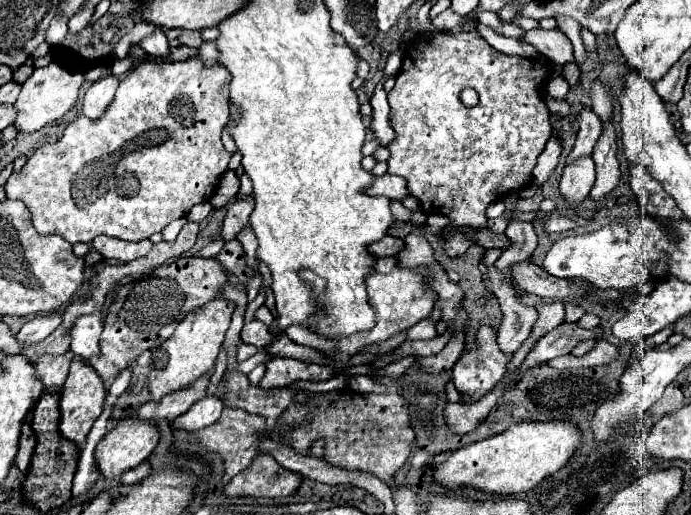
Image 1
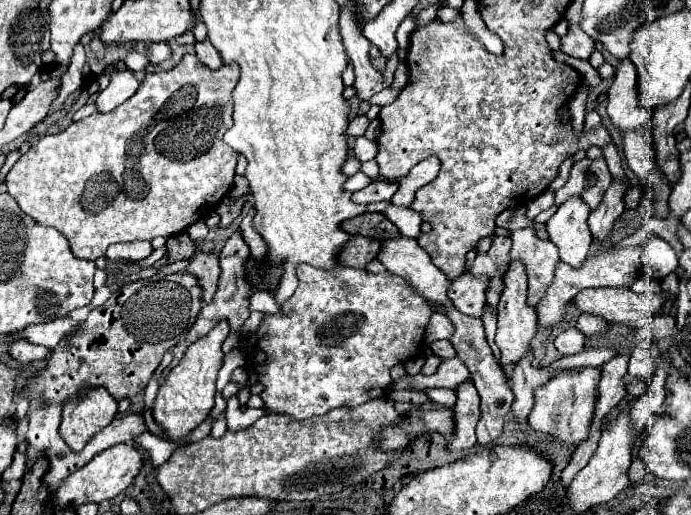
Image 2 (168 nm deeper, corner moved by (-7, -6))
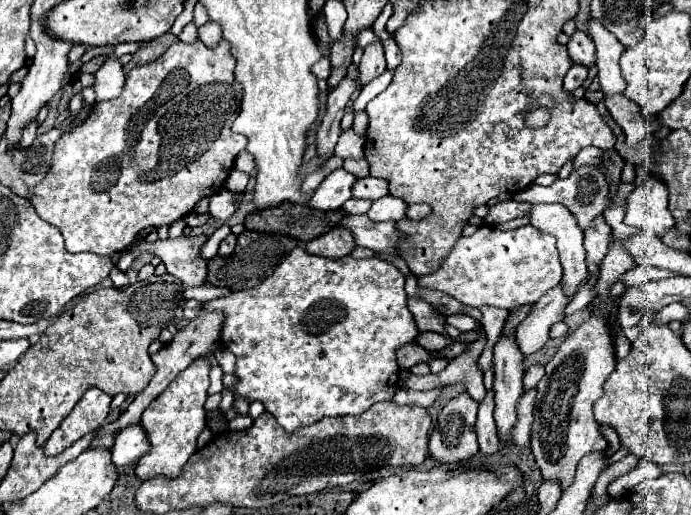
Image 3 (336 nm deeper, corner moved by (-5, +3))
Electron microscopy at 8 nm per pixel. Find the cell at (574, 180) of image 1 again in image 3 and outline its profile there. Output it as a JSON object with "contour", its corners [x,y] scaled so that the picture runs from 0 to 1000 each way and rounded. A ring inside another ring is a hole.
{"contour":[[[770,396],[767,431],[808,462],[808,489],[816,520],[813,563],[828,579],[836,567],[836,555],[848,544],[848,489],[842,478],[845,450],[831,435],[831,419],[825,419],[810,396]]]}

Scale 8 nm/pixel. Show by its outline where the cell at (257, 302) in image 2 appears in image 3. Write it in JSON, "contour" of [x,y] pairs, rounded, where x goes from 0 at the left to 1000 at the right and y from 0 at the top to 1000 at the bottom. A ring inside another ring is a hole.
{"contour":[[[294,553],[289,557],[271,557],[265,567],[265,577],[269,583],[282,581],[287,586],[295,588],[301,583],[324,575],[331,569],[329,559],[310,557],[305,553]]]}

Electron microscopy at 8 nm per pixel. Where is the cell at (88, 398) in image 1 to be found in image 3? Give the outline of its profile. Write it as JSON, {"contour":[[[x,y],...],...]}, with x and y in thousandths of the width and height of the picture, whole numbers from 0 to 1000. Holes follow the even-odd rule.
{"contour":[[[130,753],[107,788],[107,796],[90,816],[90,823],[75,839],[72,854],[64,862],[67,885],[81,885],[101,870],[119,847],[142,835],[159,800],[162,773],[142,753]]]}

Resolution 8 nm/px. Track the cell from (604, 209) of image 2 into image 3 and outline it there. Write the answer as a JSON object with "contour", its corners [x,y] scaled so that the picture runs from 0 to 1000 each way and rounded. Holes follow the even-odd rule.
{"contour":[[[865,419],[860,435],[845,450],[845,482],[848,482],[848,513],[851,536],[868,528],[868,513],[880,489],[880,474],[886,470],[883,439],[877,435],[874,419]]]}

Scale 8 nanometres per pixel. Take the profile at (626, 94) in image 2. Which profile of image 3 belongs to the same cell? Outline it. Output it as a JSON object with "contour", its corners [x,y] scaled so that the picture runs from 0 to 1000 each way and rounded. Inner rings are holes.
{"contour":[[[851,39],[848,66],[863,89],[863,128],[865,128],[865,159],[874,183],[900,183],[906,159],[897,140],[897,109],[903,101],[900,85],[894,85],[891,70],[883,66],[865,39]]]}

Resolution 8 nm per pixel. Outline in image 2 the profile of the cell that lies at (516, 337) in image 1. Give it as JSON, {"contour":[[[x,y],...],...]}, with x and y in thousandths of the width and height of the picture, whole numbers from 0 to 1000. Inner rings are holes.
{"contour":[[[764,682],[750,705],[744,705],[732,728],[738,736],[738,751],[744,763],[744,783],[741,783],[741,798],[747,817],[761,817],[764,802],[773,786],[773,759],[781,748],[790,748],[790,740],[796,740],[799,732],[805,732],[815,717],[797,717],[797,722],[776,720],[767,705],[770,705],[773,689],[770,682]]]}

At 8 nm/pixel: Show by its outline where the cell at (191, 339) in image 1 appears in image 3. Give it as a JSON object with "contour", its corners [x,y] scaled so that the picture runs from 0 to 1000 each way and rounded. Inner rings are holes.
{"contour":[[[295,695],[281,699],[269,718],[258,726],[258,734],[208,796],[203,827],[211,839],[217,858],[217,874],[200,889],[194,901],[194,917],[203,936],[217,928],[258,928],[263,920],[266,901],[284,878],[284,850],[298,827],[298,796],[295,781],[301,773],[301,722],[304,707]]]}

